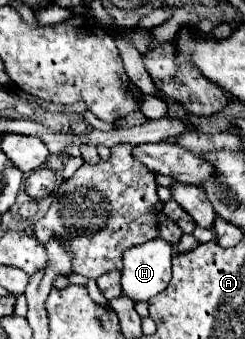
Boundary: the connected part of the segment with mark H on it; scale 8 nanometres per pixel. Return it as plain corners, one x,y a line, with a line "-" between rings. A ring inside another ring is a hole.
161,237
135,245
123,253
121,287
133,301
149,301
171,281
173,245

